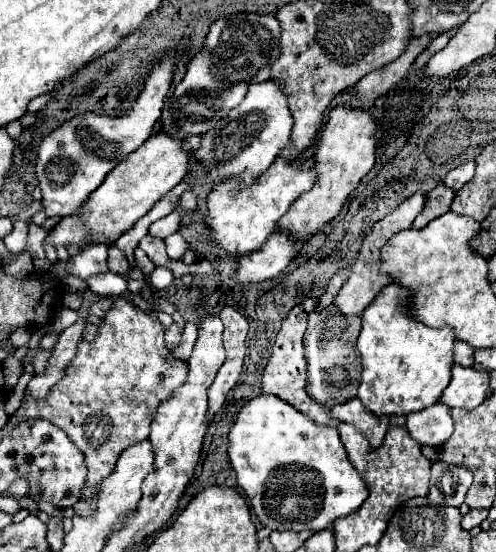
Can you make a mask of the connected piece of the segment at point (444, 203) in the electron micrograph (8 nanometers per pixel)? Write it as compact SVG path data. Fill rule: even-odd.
M437 185L433 191L427 193L427 203L423 207L423 213L419 213L415 217L415 223L413 227L415 229L423 229L429 221L433 221L435 217L443 215L449 211L449 205L451 205L451 199L455 197L455 191L445 187L445 185Z

